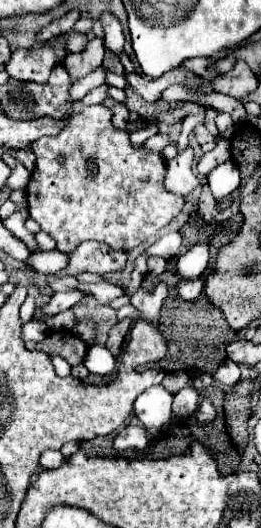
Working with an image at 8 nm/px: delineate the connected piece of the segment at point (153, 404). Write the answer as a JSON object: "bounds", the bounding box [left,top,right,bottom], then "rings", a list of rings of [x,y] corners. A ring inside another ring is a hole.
{"bounds":[133,385,173,427],"rings":[[[153,385],[135,399],[133,413],[145,427],[161,427],[171,419],[171,399],[173,395],[163,385]]]}

